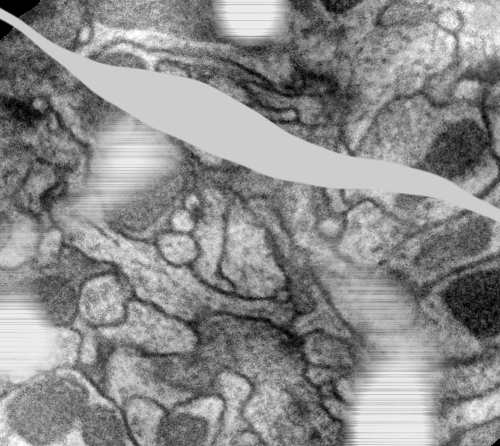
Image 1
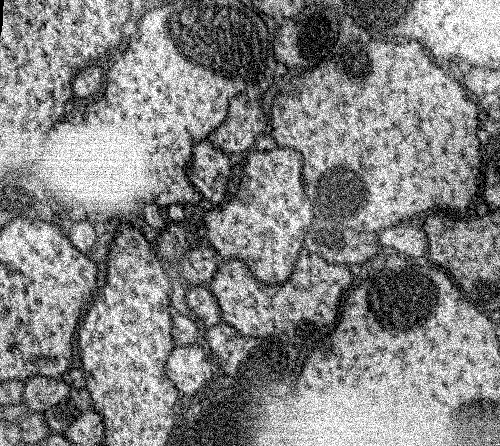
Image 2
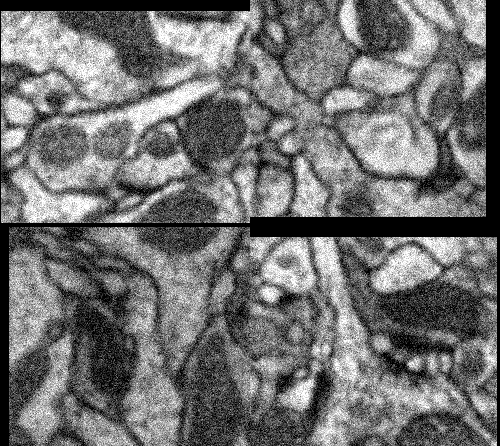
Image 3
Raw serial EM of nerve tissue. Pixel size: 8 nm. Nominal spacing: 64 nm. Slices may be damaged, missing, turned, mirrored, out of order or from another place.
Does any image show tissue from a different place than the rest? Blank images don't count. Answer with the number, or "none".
2

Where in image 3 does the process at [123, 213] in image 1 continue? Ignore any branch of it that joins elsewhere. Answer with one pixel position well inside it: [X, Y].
[256, 333]

